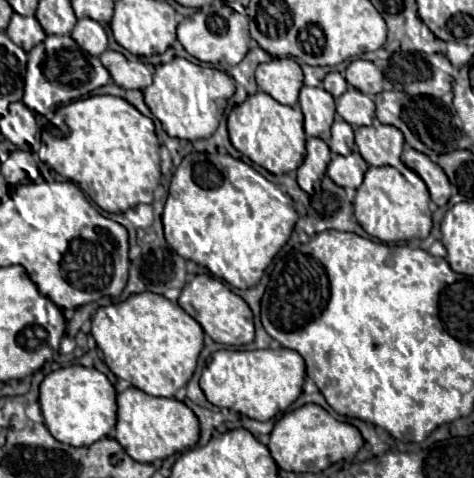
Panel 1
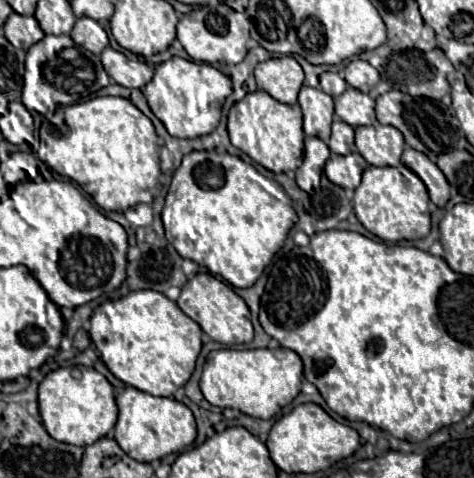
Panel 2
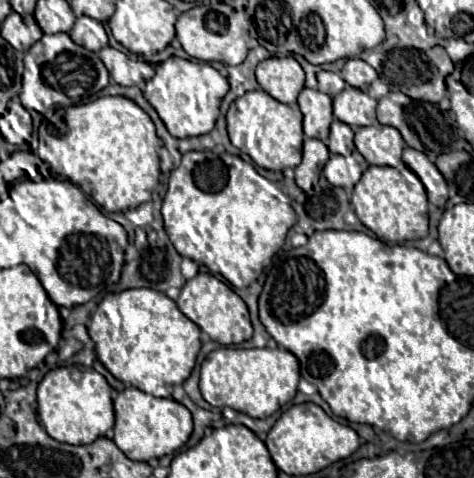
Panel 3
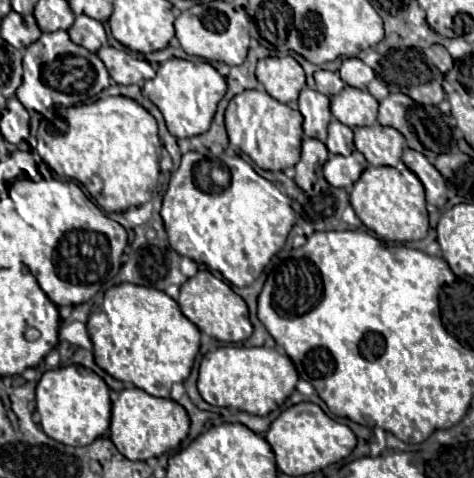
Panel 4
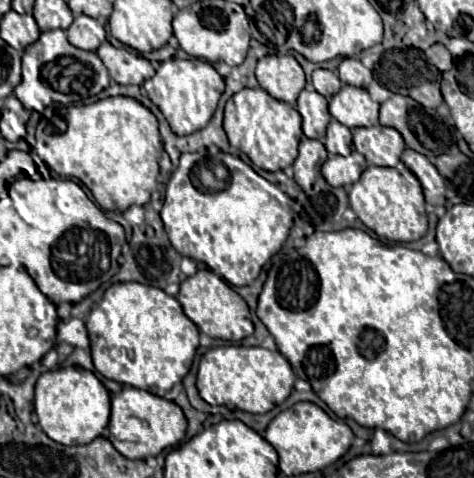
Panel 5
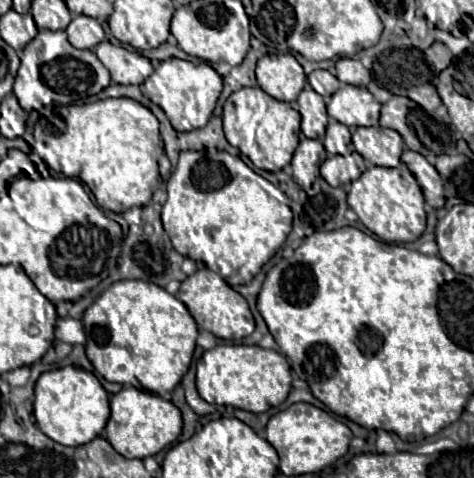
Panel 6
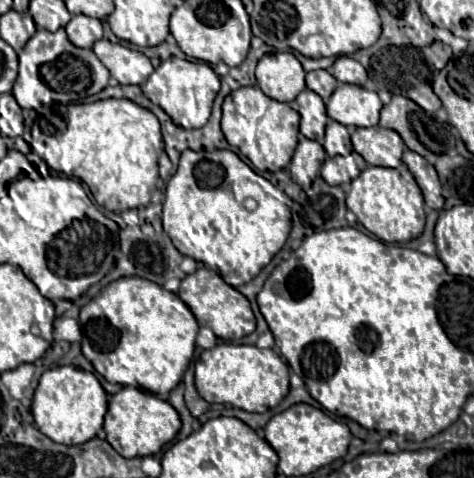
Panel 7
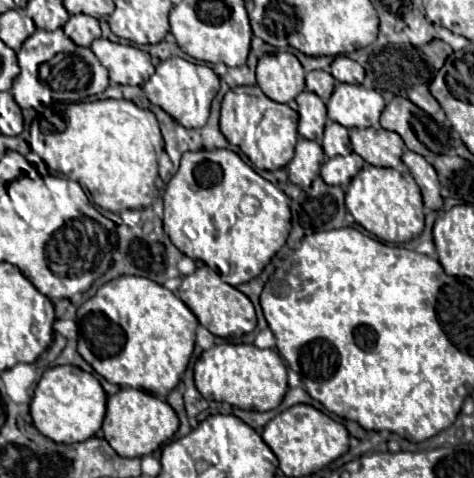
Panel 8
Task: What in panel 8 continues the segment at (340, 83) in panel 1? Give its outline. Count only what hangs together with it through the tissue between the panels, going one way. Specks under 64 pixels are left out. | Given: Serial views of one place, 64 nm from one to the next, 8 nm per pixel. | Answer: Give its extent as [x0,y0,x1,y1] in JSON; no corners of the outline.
[306,70,336,102]

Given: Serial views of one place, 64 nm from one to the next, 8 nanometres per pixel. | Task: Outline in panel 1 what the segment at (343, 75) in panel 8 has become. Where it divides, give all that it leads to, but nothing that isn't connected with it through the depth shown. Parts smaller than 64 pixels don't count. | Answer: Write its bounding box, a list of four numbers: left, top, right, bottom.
[346,60,382,96]

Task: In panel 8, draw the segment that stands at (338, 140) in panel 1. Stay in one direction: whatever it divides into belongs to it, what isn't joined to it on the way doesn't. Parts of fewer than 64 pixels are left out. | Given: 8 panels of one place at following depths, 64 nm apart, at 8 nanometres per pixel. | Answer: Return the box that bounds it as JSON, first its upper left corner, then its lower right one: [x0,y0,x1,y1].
[322,122,352,158]

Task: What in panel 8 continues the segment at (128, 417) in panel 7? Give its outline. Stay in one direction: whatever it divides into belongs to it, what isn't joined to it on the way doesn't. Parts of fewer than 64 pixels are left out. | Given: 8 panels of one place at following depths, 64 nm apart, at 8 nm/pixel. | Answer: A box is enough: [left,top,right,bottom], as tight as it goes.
[102,386,180,458]

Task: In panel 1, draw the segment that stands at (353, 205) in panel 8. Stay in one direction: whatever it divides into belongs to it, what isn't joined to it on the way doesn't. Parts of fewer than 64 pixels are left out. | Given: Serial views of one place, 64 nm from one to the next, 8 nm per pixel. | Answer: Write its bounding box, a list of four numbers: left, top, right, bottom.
[354,164,432,242]

